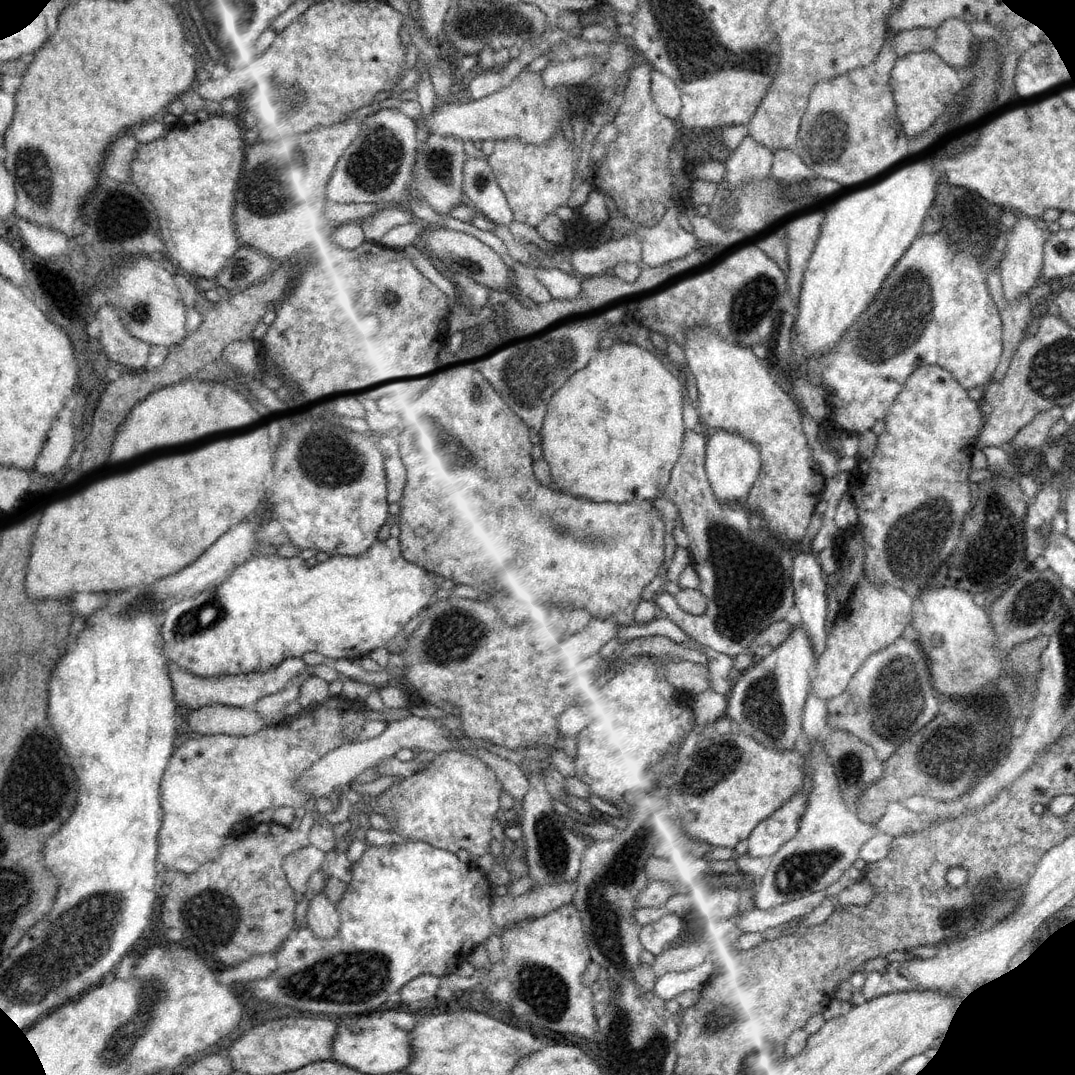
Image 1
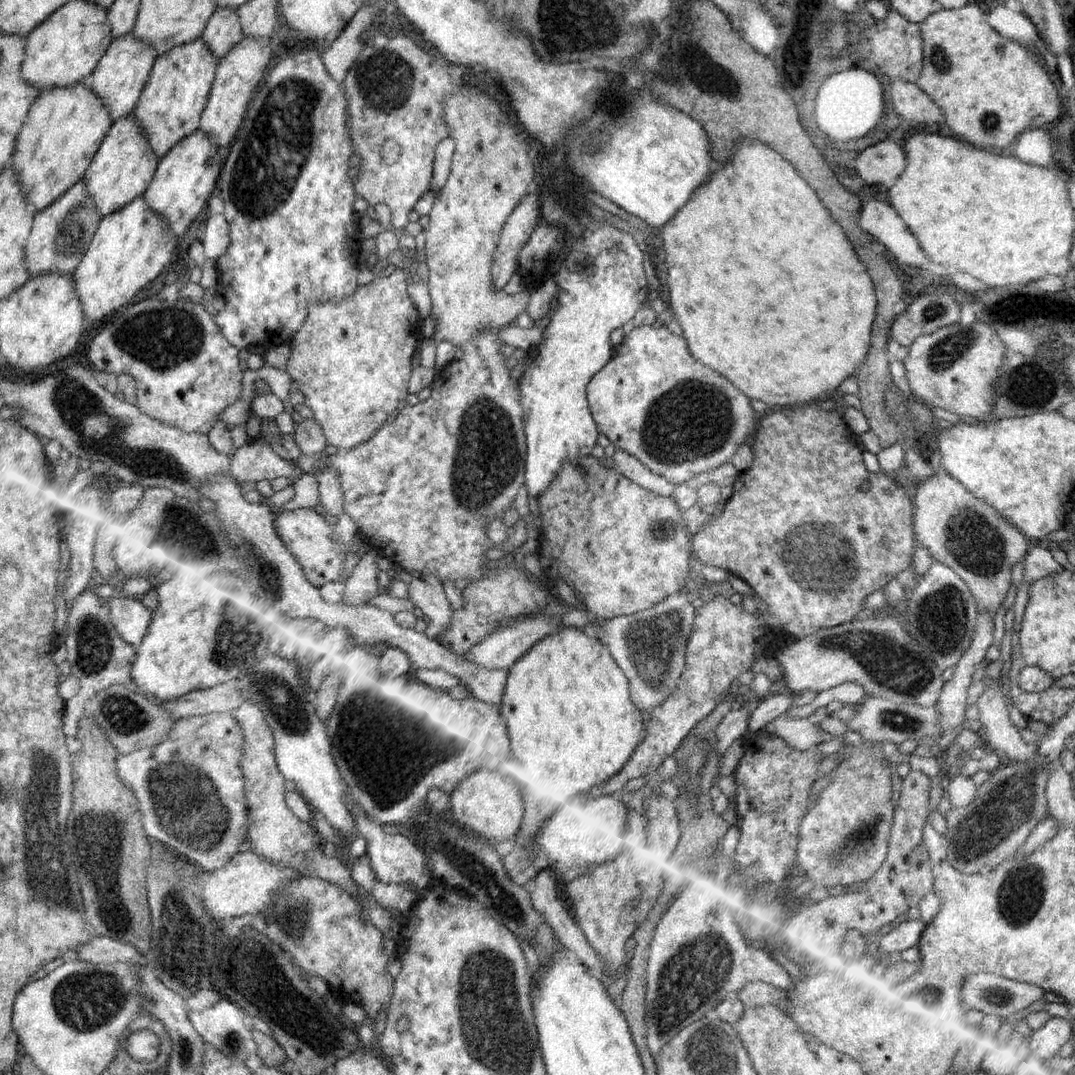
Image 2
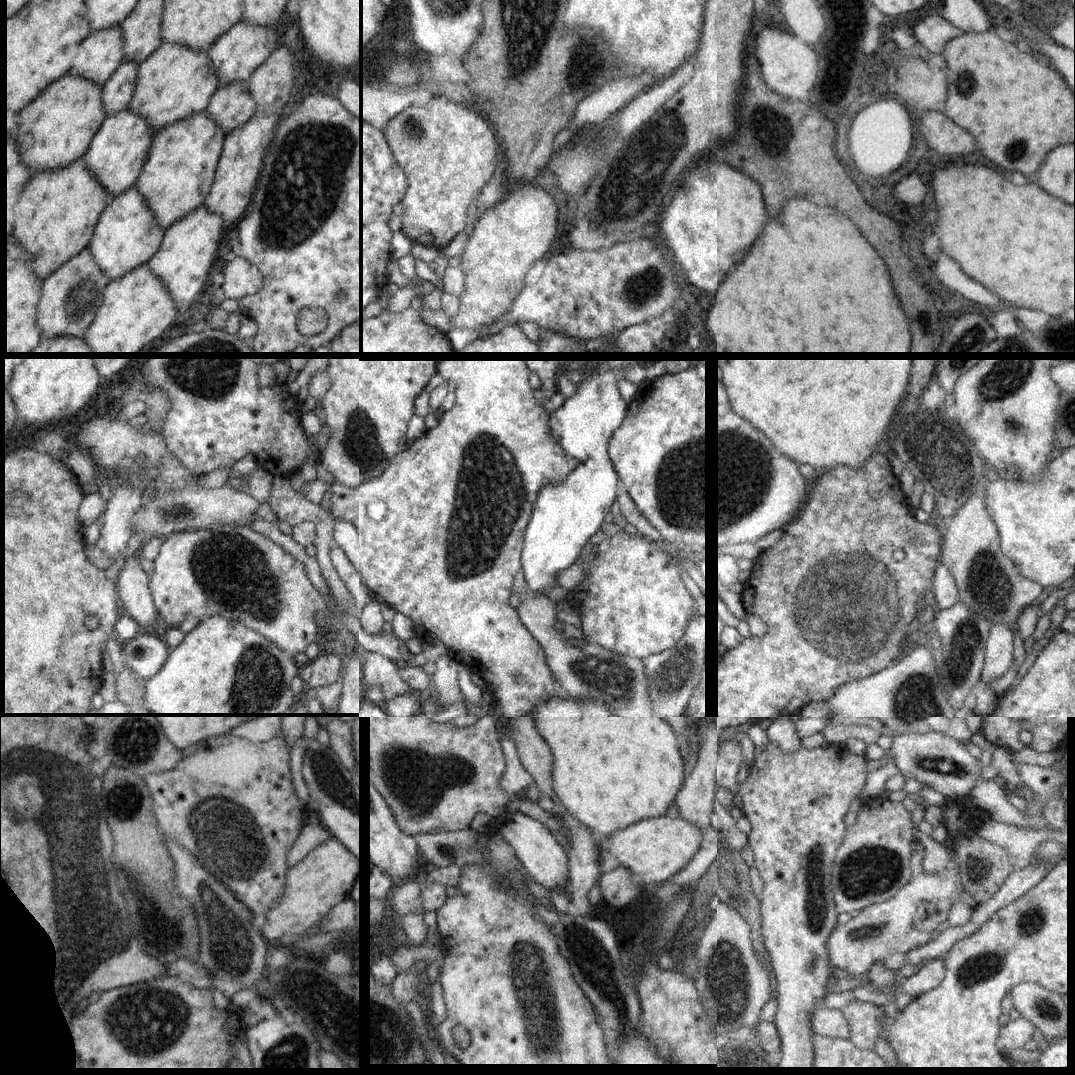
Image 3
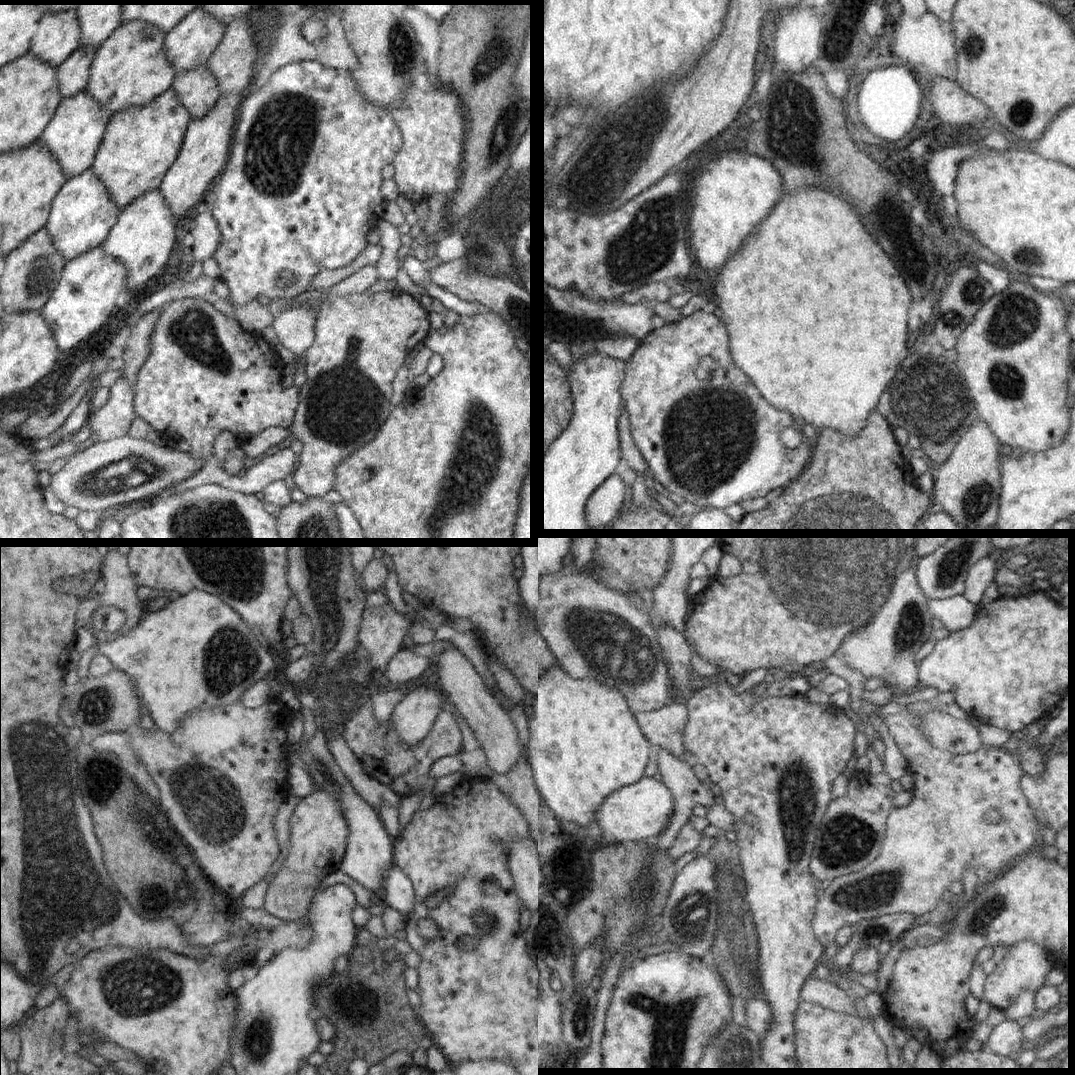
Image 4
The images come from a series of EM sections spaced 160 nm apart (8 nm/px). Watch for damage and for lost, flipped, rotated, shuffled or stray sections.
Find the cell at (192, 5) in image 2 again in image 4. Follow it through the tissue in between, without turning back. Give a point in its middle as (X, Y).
(130, 69)

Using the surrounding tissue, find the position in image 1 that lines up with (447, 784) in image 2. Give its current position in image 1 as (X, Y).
(746, 488)

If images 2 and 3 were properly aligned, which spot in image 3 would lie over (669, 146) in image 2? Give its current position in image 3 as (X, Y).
(699, 183)

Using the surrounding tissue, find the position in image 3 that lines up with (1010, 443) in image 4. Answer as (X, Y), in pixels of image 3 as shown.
(1025, 486)

